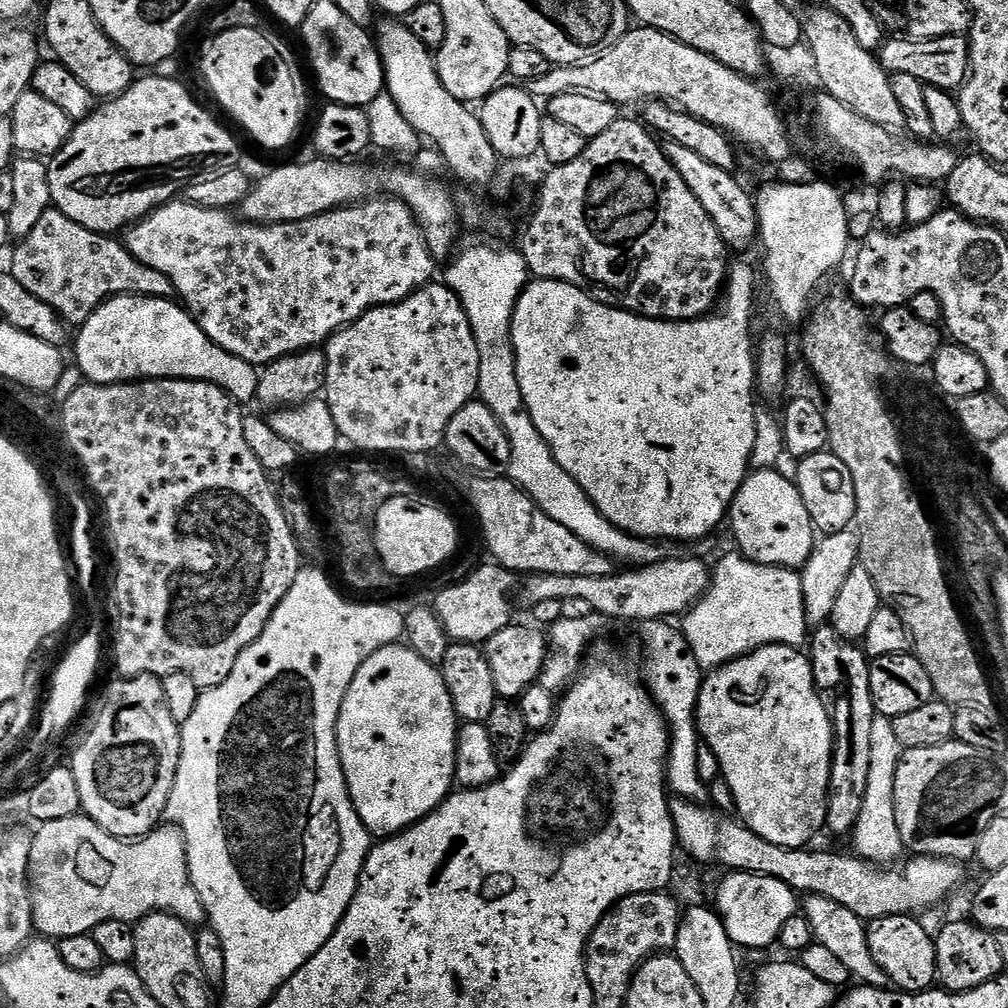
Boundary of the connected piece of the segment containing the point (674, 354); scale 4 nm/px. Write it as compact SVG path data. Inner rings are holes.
M733 263L733 264L732 264L732 265L731 265L731 268L730 268L730 271L729 271L729 274L728 274L728 278L727 278L727 281L726 281L726 287L725 287L725 289L724 289L724 291L723 291L723 293L722 293L722 299L721 299L721 300L720 300L720 301L719 301L719 304L718 304L718 307L717 307L717 308L716 308L716 309L715 309L715 311L713 311L713 312L712 312L712 313L711 313L711 314L709 314L709 315L707 315L707 316L701 316L701 317L700 317L700 319L698 319L698 320L647 320L647 318L646 318L646 317L645 317L645 316L635 316L635 315L634 315L634 314L633 314L633 312L623 312L623 310L622 310L622 309L621 309L621 308L611 308L611 307L610 307L610 306L606 306L606 305L605 305L605 304L603 304L603 303L602 303L602 302L598 302L598 301L597 301L597 300L596 300L596 299L595 299L595 298L593 298L593 296L587 296L587 295L586 295L586 293L584 293L584 292L583 292L583 291L582 291L582 289L580 289L580 288L576 288L576 287L575 287L575 286L574 286L574 285L573 285L573 284L567 284L567 283L566 283L566 282L562 282L562 281L561 281L561 280L537 280L537 279L533 279L533 280L532 280L532 281L531 281L531 282L530 282L530 283L528 283L528 285L526 285L526 287L525 287L525 288L524 288L524 292L523 292L523 293L522 293L522 294L521 294L521 296L520 296L520 297L519 297L519 298L518 298L518 302L517 302L517 303L516 303L516 309L515 309L515 310L514 310L514 314L513 314L513 315L512 315L512 349L513 349L513 350L514 350L514 351L515 351L515 352L516 352L516 373L517 373L517 374L518 374L518 386L522 386L522 398L523 398L523 399L524 399L524 401L525 401L525 402L526 402L526 410L527 410L527 411L528 411L528 413L529 413L529 414L530 414L530 418L534 418L534 426L538 426L538 434L542 434L542 438L546 438L546 442L547 442L547 443L548 443L548 445L549 445L549 446L550 446L550 450L551 450L551 451L552 451L552 453L553 453L553 454L554 454L554 458L555 458L555 459L556 459L556 461L557 461L557 462L558 462L558 466L562 466L562 470L566 470L566 474L570 474L570 478L574 478L574 482L578 482L578 486L582 486L582 490L583 490L583 491L584 491L584 493L586 493L586 494L587 494L587 495L588 495L588 497L589 497L589 498L590 498L590 502L594 502L594 506L595 506L595 507L596 507L596 508L597 508L597 510L598 510L598 511L599 511L599 512L601 512L601 514L602 514L602 515L604 515L604 517L606 517L606 518L607 518L607 519L608 519L608 521L610 521L610 523L612 523L612 524L613 524L613 525L614 525L614 526L618 526L618 527L619 527L619 528L621 528L621 529L622 529L622 530L626 530L626 531L627 531L627 532L629 532L629 533L630 533L630 535L631 535L631 536L641 536L641 537L642 537L642 538L646 538L646 539L647 539L647 540L679 540L679 541L681 541L681 542L695 542L695 541L697 541L697 540L703 540L703 539L705 539L705 538L708 538L708 537L711 537L711 536L712 536L712 535L713 535L713 533L712 533L712 531L714 531L714 530L715 530L715 528L716 528L716 527L718 527L718 526L719 526L719 524L720 524L720 523L722 523L722 522L723 522L723 520L724 520L724 523L725 523L725 520L726 520L726 517L727 517L727 516L728 516L728 515L729 515L729 512L730 512L730 509L731 509L731 507L732 507L732 503L733 503L733 502L734 502L734 498L735 498L735 497L736 497L736 495L737 495L737 494L738 494L738 490L739 490L739 489L740 489L740 487L741 487L741 486L742 486L742 482L743 482L743 481L744 481L744 480L745 480L745 478L747 478L747 476L748 476L748 473L749 473L749 471L750 471L750 465L751 465L751 462L752 462L752 451L753 451L753 450L754 450L754 438L755 438L755 437L756 437L756 414L757 414L757 411L758 411L758 408L757 408L757 405L756 405L756 406L754 406L754 405L752 405L752 392L753 392L753 396L754 396L754 393L755 393L755 392L756 392L756 391L757 391L757 387L756 387L756 354L755 354L755 351L754 351L754 336L753 336L753 340L752 340L752 311L754 311L754 310L755 310L755 308L756 308L756 284L755 284L755 282L754 282L754 281L752 281L752 268L751 268L751 266L750 266L750 265L748 265L748 264L736 264L736 263Z

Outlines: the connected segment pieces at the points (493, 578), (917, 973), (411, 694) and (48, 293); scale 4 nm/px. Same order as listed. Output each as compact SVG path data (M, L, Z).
M495 562L487 563L477 572L470 573L461 584L452 584L436 596L434 611L441 620L449 641L483 645L484 641L498 634L498 630L513 623L511 602L514 602L514 595L518 590L517 573L509 572Z
M915 915L907 916L883 916L877 920L871 921L867 925L868 945L870 954L874 962L888 976L888 984L893 989L902 992L927 992L937 983L936 979L936 942L933 933L927 932L920 925L919 919Z
M397 642L370 654L366 662L354 674L354 682L350 682L350 690L346 690L346 698L342 702L342 710L338 714L338 726L336 727L336 741L338 742L338 754L342 762L342 770L346 778L348 793L352 799L354 810L361 822L367 826L369 833L380 838L395 836L397 832L410 828L420 820L425 820L440 803L448 799L454 788L456 779L456 733L458 731L458 717L454 710L454 702L450 698L450 690L446 690L444 675L440 673L437 665L431 664L420 657L407 643Z
M50 210L42 214L38 226L15 245L10 271L34 298L42 298L69 326L85 324L94 310L115 296L153 296L159 300L176 296L166 274L158 274L158 270L138 262L128 247L116 240L119 239L86 230L86 226L78 226L78 222L66 218L66 214Z

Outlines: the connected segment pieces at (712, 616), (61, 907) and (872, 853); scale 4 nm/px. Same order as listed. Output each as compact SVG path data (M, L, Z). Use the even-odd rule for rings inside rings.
M739 554L722 557L712 568L712 582L708 585L707 594L683 617L682 631L686 642L690 642L694 658L698 658L704 670L720 668L767 644L788 644L792 648L800 648L800 640L809 639L810 625L802 602L799 571L755 564L753 560L745 560Z
M77 814L70 818L58 818L58 822L46 822L37 827L37 832L32 836L32 845L30 846L30 862L28 863L28 891L32 893L32 927L41 937L51 938L59 942L62 938L70 938L78 934L90 934L94 926L99 926L101 922L126 922L132 924L141 920L144 916L149 916L151 912L168 912L172 916L182 918L189 926L200 926L205 923L206 913L202 902L198 898L196 888L192 885L192 879L188 873L188 855L184 845L184 835L180 829L175 826L157 827L143 838L137 838L133 841L121 840L118 836L111 836L102 826L95 824L89 816Z
M877 715L874 730L870 730L870 776L866 782L866 794L856 827L850 833L850 841L856 847L855 855L876 866L891 865L899 861L899 856L906 852L894 814L894 774L898 774L901 759L902 749L898 738L894 738L891 719Z

